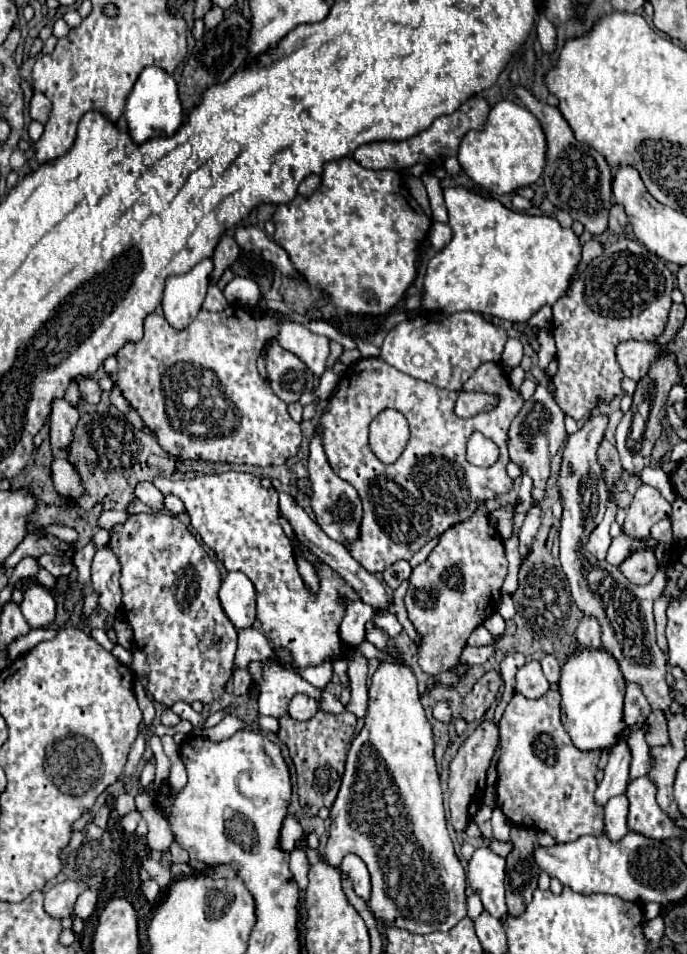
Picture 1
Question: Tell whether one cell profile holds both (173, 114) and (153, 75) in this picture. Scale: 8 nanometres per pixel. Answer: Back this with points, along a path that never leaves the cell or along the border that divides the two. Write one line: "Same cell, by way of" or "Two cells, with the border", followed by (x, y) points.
Same cell, by way of (163, 90)

